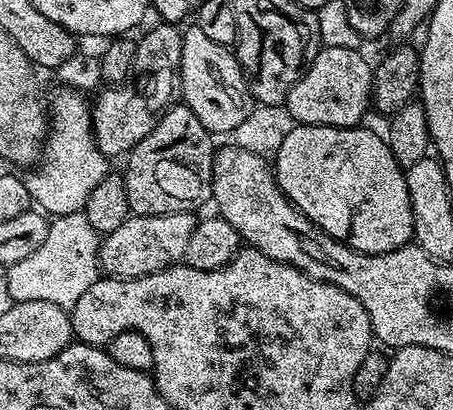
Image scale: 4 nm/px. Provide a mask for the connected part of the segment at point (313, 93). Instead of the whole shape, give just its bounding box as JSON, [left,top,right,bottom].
[284,46,374,128]

